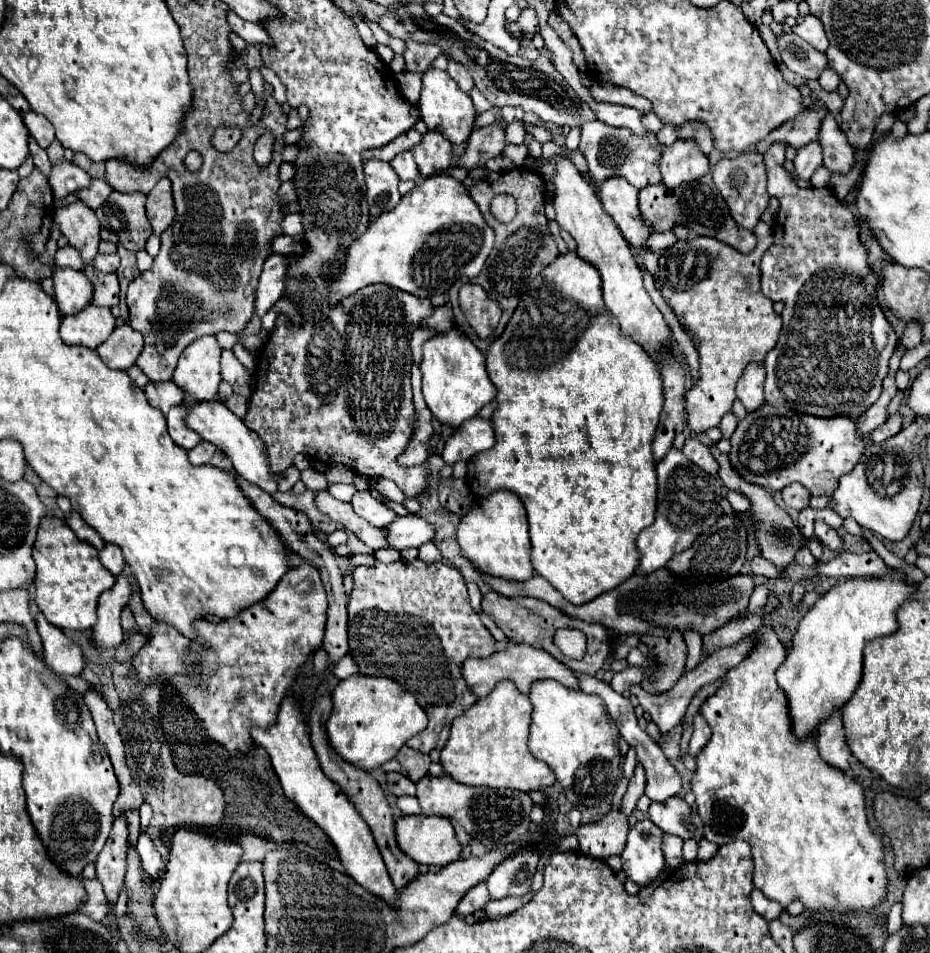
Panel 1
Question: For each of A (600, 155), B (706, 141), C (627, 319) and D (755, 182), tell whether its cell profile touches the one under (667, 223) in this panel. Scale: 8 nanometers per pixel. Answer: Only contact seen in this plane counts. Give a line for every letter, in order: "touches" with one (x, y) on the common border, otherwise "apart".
A: touches (650, 185)
B: apart
C: apart
D: touches (726, 203)

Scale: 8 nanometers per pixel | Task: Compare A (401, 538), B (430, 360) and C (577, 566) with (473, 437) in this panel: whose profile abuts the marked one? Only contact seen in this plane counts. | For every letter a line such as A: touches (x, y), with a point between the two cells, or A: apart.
A: apart
B: touches (464, 422)
C: touches (492, 446)

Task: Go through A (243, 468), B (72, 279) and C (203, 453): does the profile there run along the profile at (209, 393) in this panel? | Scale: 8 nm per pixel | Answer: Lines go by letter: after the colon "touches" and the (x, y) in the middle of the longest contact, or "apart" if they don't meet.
A: touches (202, 400)
B: apart
C: apart

